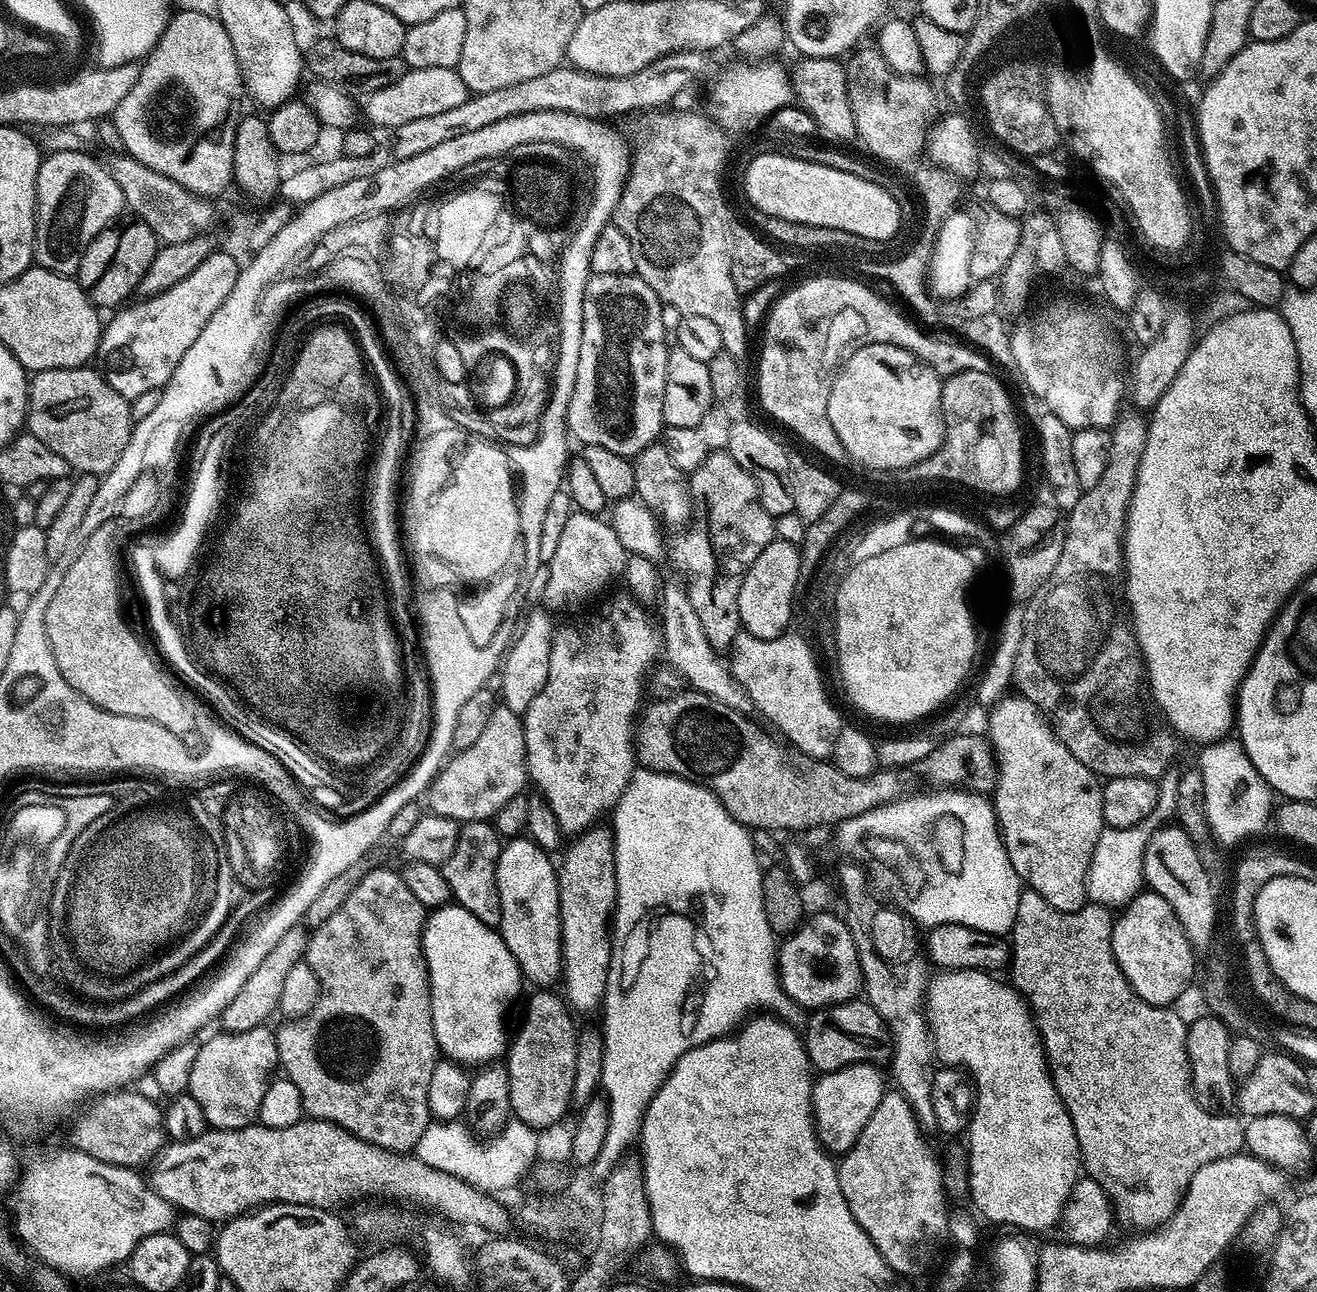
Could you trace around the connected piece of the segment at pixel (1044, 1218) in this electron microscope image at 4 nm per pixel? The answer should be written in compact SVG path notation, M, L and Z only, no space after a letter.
M974 970L941 971L936 975L929 979L926 1005L927 1021L931 1025L932 1038L935 1040L935 1059L944 1066L963 1066L974 1081L974 1107L966 1129L966 1143L970 1154L970 1178L968 1181L970 1182L971 1203L976 1203L976 1206L974 1205L975 1211L980 1216L984 1215L992 1224L1009 1224L1012 1230L1023 1230L1025 1233L1031 1234L1044 1232L1047 1228L1061 1223L1064 1203L1068 1201L1068 1195L1071 1194L1072 1188L1082 1172L1082 1157L1074 1130L1074 1122L1070 1118L1066 1106L1060 1101L1060 1095L1054 1086L1052 1075L1048 1072L1048 1060L1044 1056L1044 1044L1040 1041L1040 1031L1036 1028L1036 1021L1032 1019L1032 1013L1028 1005L1024 1003L1023 996L1009 983L1002 984L995 980L995 975Z

